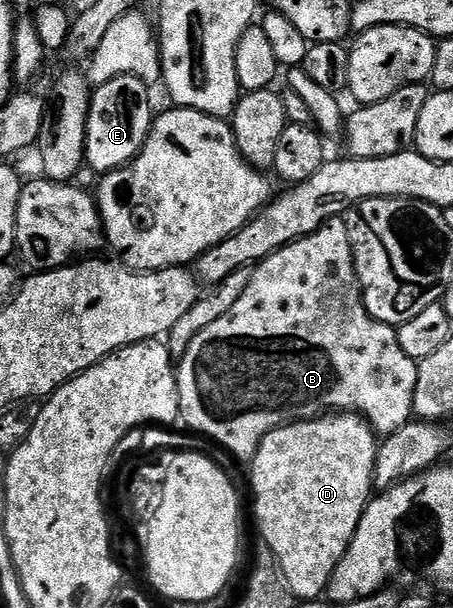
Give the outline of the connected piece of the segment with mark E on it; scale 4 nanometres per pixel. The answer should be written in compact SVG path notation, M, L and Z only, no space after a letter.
M121 75L101 84L90 96L90 113L86 130L85 166L97 173L125 167L140 153L146 143L156 110L150 104L151 88L131 75Z

